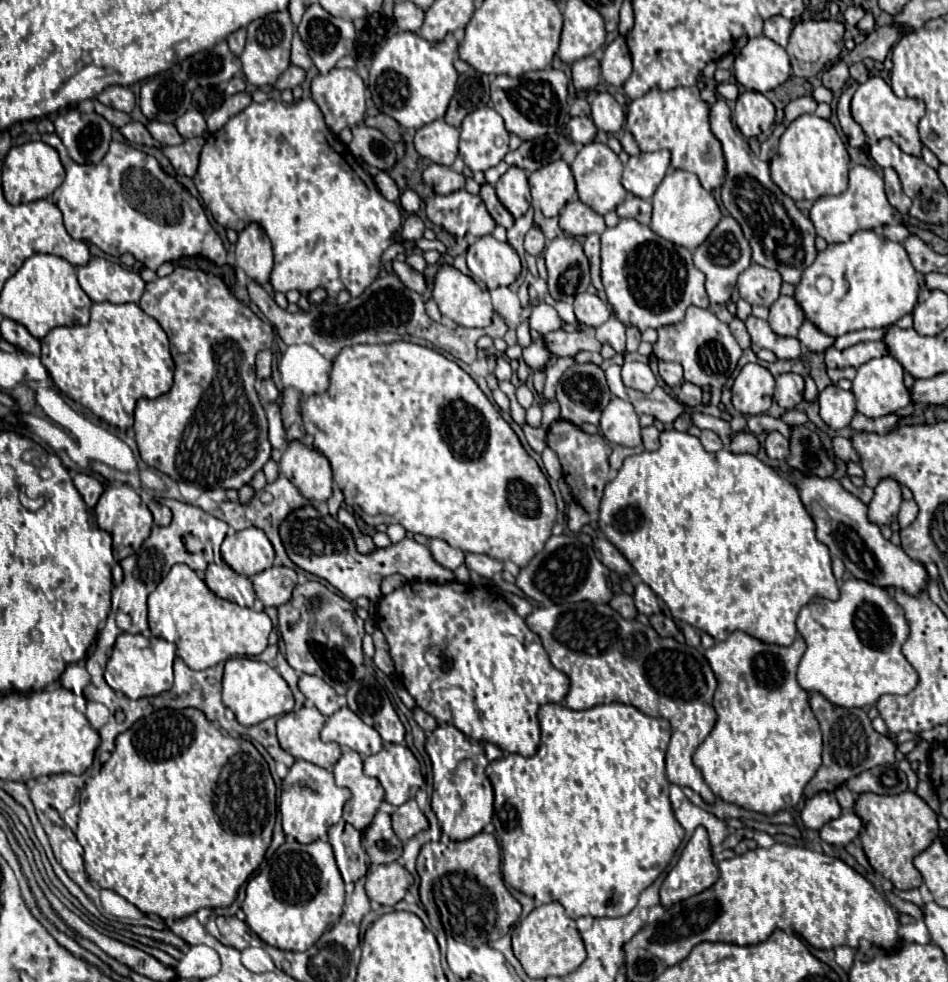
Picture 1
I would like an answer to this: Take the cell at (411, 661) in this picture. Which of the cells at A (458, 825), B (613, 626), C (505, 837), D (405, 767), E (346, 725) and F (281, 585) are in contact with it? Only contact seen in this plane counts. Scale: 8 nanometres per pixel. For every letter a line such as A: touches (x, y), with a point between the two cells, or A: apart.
A: touches (462, 732)
B: touches (548, 657)
C: touches (539, 730)
D: apart
E: apart
F: apart

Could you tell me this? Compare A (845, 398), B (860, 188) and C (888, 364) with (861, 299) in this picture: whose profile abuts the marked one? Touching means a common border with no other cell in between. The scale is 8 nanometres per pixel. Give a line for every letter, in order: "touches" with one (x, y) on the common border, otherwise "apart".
A: apart
B: touches (853, 234)
C: apart

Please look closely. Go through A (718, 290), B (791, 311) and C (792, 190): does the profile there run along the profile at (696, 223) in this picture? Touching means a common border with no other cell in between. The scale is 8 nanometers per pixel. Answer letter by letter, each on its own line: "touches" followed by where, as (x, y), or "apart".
A: touches (708, 234)
B: apart
C: apart

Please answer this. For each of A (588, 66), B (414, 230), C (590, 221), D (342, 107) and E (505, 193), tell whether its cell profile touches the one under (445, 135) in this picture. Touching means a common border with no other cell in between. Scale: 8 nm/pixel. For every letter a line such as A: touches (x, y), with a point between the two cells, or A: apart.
A: apart
B: apart
C: apart
D: apart
E: apart

